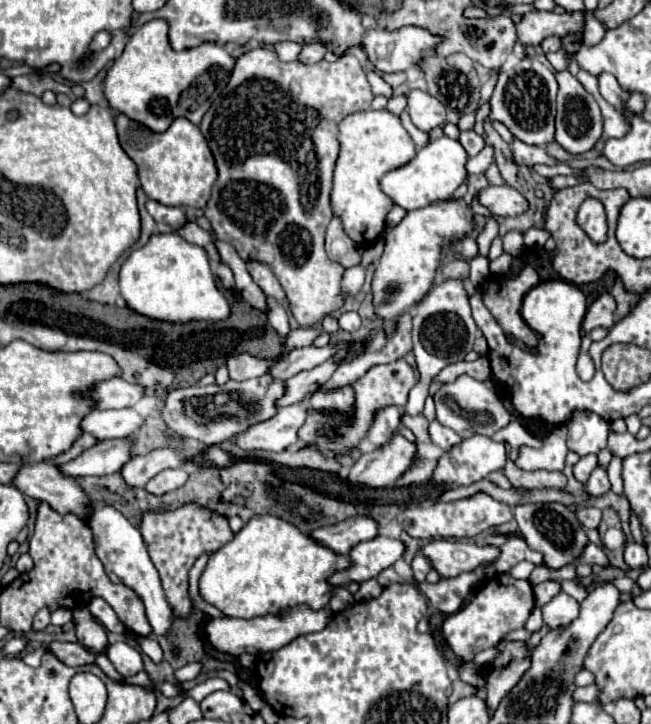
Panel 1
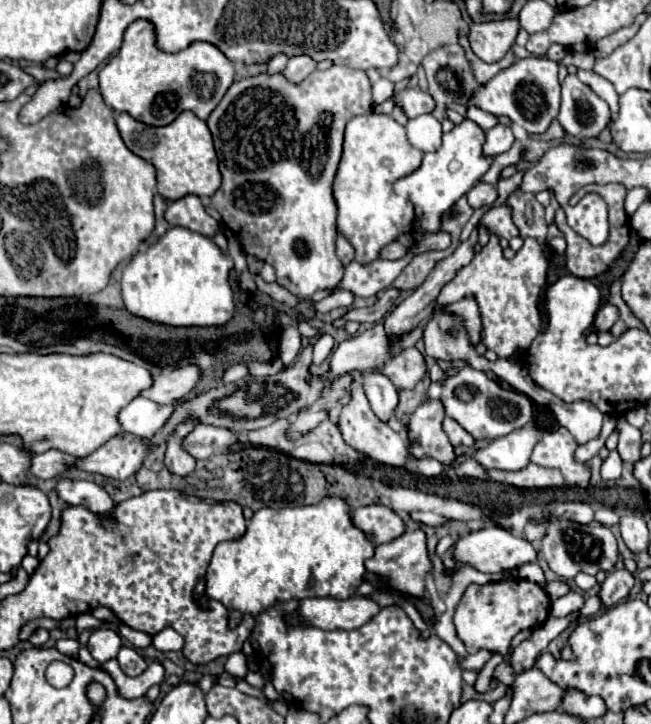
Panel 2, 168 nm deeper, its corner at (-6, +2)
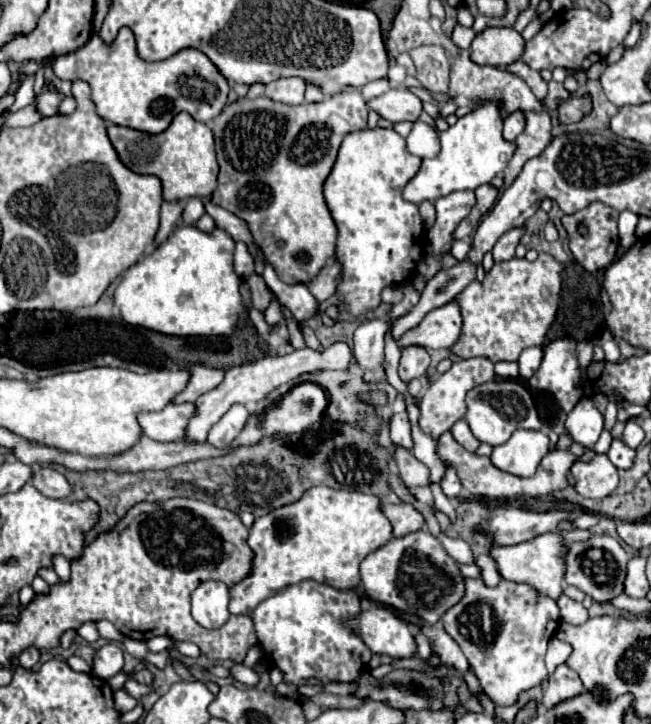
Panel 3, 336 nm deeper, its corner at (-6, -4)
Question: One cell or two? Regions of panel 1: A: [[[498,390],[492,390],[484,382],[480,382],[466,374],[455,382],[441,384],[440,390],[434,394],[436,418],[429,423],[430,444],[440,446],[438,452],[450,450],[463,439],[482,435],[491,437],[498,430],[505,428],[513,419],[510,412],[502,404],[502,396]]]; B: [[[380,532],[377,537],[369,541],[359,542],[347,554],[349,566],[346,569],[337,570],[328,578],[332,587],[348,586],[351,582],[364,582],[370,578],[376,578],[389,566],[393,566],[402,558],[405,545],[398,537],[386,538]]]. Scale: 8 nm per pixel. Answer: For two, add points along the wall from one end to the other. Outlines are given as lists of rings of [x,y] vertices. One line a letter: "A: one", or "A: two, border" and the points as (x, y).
A: two, border (435, 419), (443, 425), (450, 427), (462, 439)
B: one

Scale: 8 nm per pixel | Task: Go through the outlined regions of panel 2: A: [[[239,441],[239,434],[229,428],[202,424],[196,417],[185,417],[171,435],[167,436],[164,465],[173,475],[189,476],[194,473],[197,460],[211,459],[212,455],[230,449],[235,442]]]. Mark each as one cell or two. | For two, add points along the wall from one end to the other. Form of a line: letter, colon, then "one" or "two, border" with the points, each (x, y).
A: two, border (201, 423), (196, 425), (182, 442), (183, 447), (196, 461)

